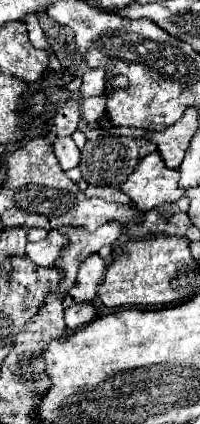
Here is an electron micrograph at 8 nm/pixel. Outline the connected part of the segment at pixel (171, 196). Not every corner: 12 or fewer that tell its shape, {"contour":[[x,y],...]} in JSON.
{"contour":[[152,152],[120,190],[140,212],[184,194],[178,170]]}

